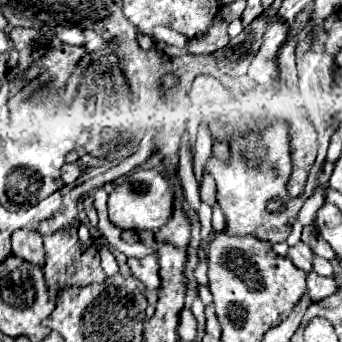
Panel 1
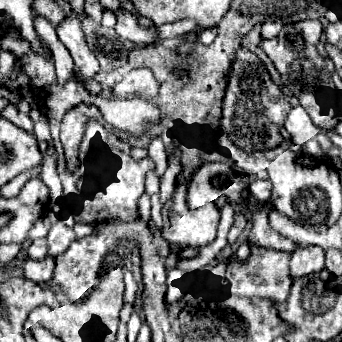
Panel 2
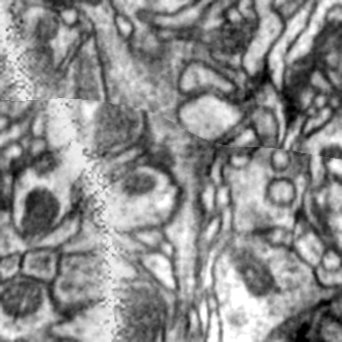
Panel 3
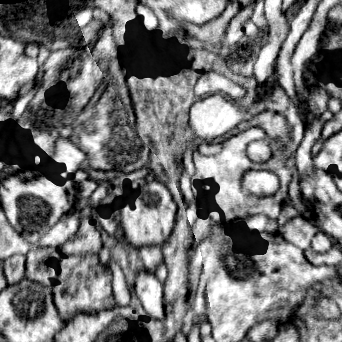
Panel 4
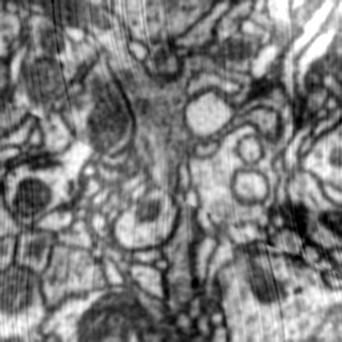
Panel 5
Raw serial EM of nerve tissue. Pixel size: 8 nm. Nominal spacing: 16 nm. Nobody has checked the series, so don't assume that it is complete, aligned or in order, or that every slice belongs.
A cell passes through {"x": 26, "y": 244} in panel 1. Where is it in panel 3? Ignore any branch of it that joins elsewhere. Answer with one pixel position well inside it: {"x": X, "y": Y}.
{"x": 42, "y": 263}

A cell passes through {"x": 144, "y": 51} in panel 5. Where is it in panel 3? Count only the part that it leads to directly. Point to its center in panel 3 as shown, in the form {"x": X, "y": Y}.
{"x": 125, "y": 28}

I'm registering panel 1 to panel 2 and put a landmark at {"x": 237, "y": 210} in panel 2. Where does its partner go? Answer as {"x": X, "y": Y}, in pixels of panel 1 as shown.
{"x": 91, "y": 193}

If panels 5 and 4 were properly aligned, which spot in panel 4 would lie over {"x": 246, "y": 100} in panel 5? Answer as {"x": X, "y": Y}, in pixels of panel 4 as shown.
{"x": 252, "y": 105}

